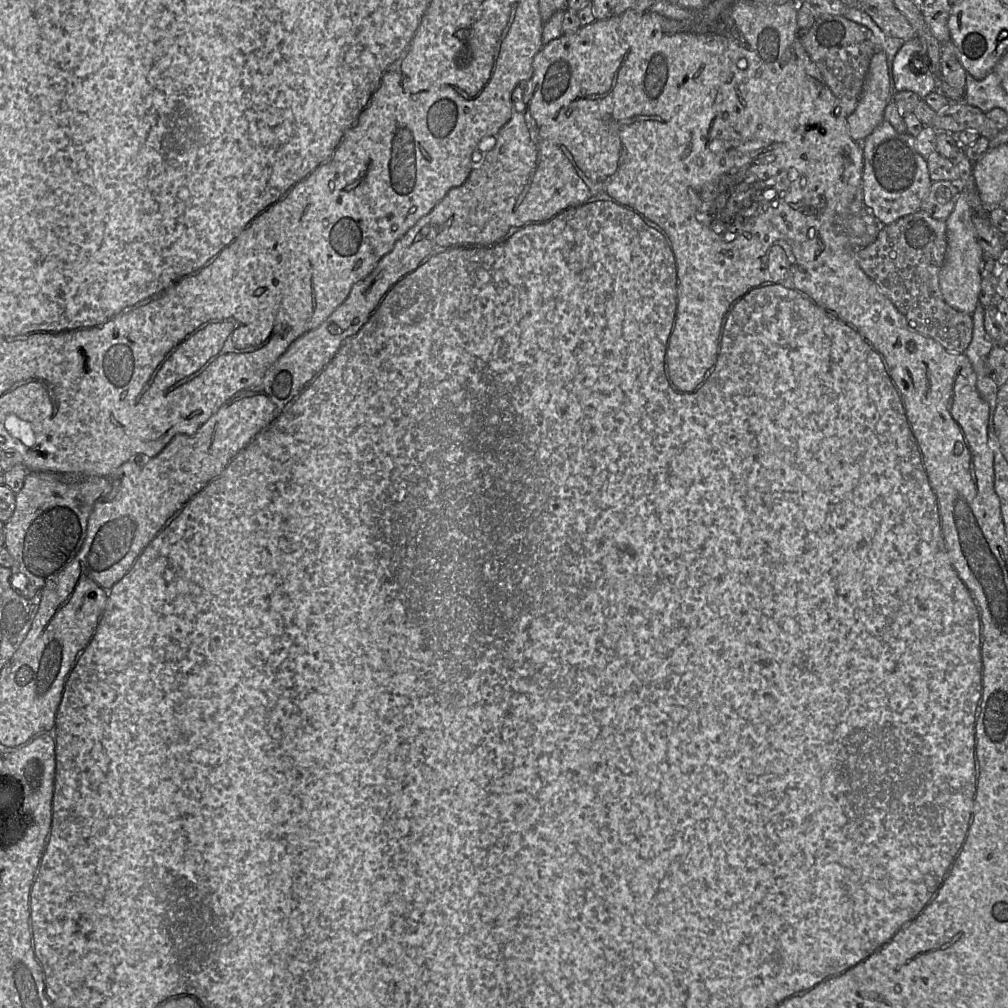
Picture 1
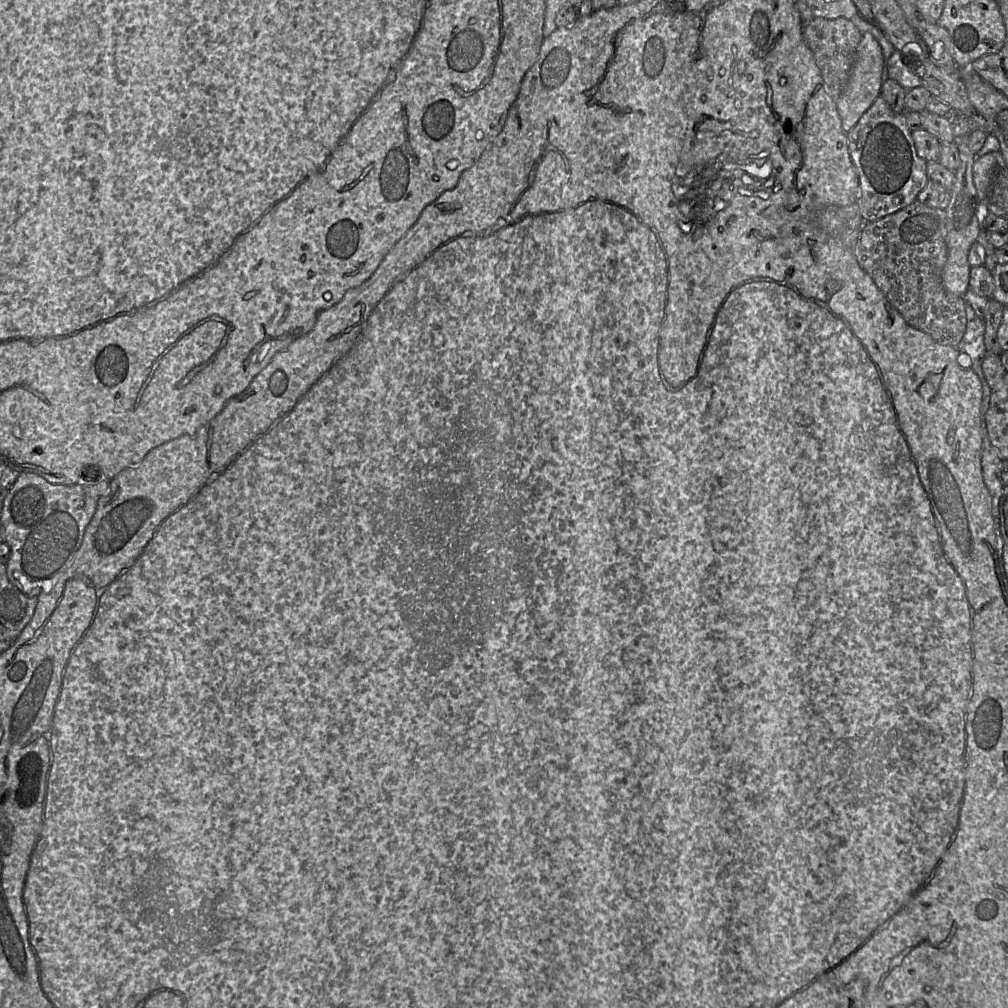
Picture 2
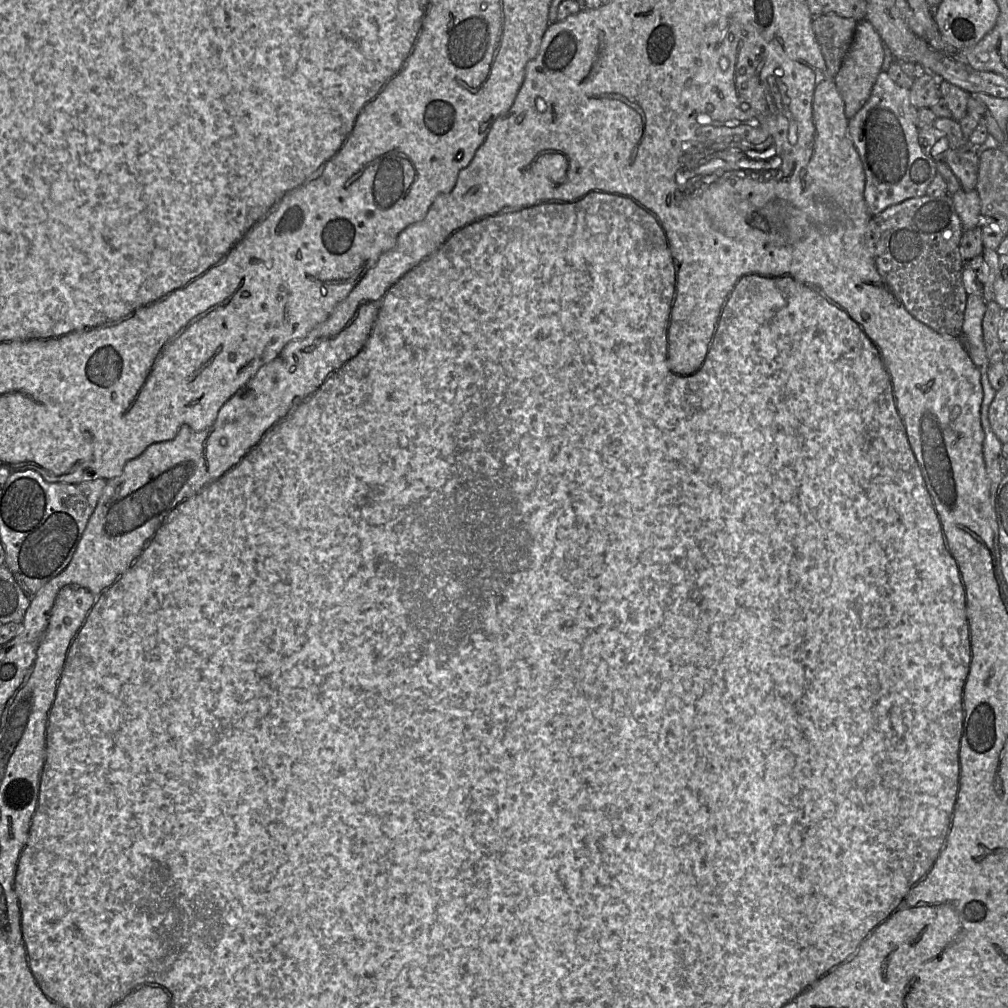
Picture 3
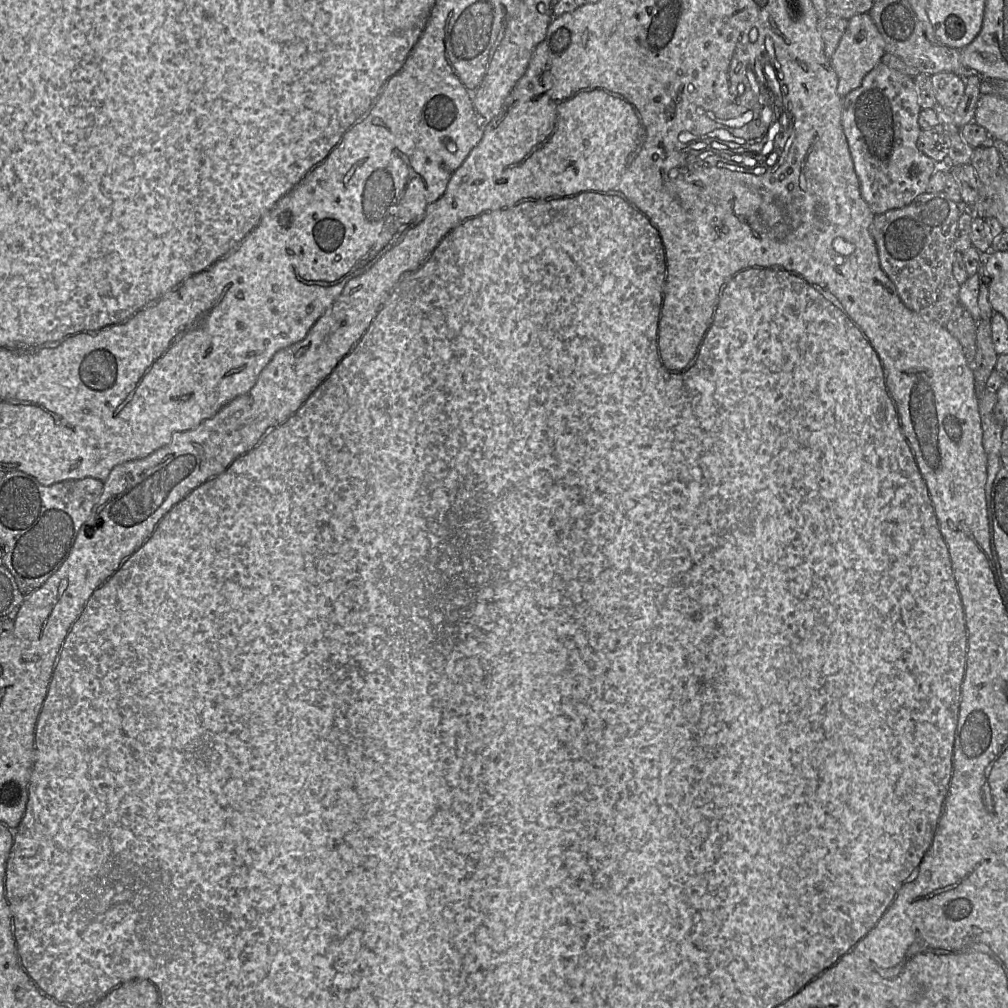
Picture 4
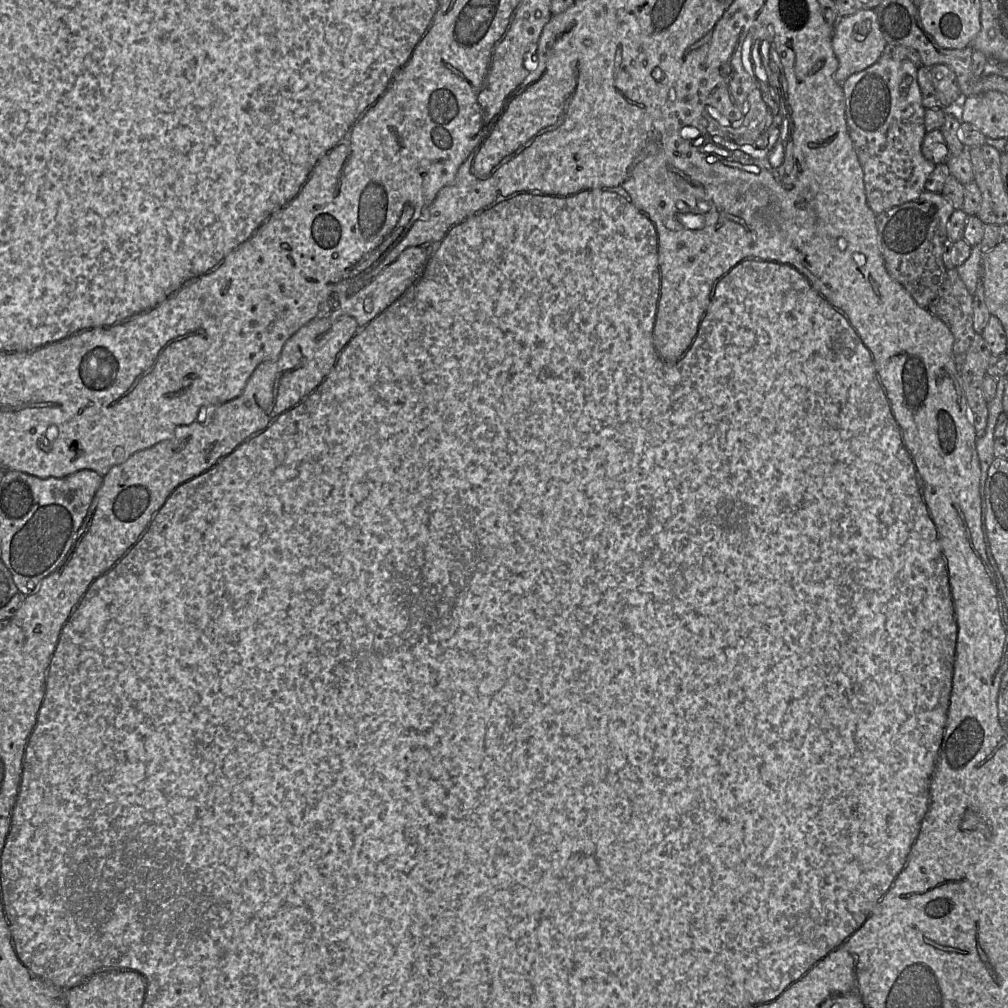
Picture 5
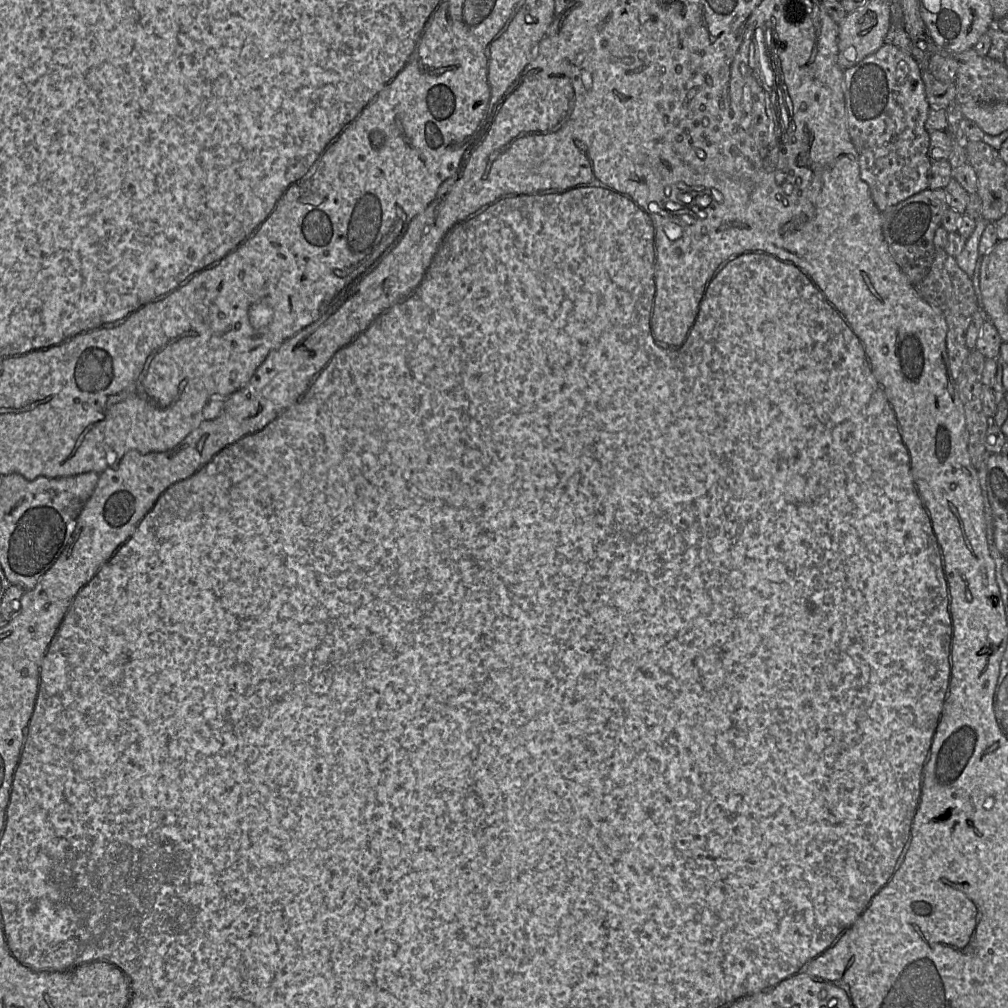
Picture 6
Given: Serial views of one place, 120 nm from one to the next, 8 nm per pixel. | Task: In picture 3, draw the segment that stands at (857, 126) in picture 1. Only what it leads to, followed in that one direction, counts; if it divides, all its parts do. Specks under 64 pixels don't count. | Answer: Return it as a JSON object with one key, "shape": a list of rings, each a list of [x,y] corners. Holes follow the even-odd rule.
{"shape":[[[868,20],[858,21],[853,41],[834,77],[835,84],[844,101],[845,115],[848,120],[855,116],[869,99],[877,76],[882,71],[883,60],[884,45],[879,34]]]}

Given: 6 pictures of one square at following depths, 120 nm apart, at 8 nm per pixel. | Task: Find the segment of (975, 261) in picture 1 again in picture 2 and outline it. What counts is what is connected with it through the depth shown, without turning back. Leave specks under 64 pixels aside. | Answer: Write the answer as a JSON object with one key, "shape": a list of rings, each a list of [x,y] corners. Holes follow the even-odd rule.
{"shape":[[[965,134],[955,138],[958,146],[961,164],[955,171],[955,182],[950,190],[951,198],[946,211],[946,229],[948,233],[948,258],[944,268],[945,286],[954,294],[964,296],[970,288],[971,265],[968,262],[968,252],[971,245],[977,240],[983,225],[977,218],[977,210],[980,199],[973,179],[973,166],[976,160],[969,147],[970,134]]]}

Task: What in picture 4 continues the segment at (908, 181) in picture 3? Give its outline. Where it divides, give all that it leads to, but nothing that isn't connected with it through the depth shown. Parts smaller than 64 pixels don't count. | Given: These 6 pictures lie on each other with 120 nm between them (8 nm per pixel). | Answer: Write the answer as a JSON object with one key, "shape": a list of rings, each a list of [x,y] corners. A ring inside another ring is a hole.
{"shape":[[[882,61],[864,77],[858,88],[843,98],[842,126],[859,180],[860,193],[875,215],[910,204],[926,192],[929,179],[936,170],[951,171],[953,165],[947,162],[947,156],[944,161],[936,163],[918,150],[917,139],[922,131],[918,123],[920,111],[914,79],[889,68]]]}

